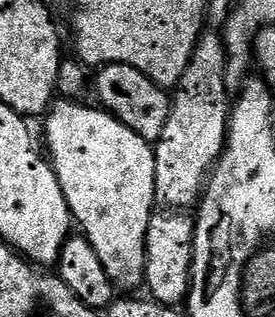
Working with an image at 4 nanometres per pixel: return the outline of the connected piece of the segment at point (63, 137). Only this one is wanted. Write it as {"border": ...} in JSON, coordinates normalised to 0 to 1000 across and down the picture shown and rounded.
{"border":[[[207,315],[178,338],[164,385],[164,435],[178,445],[178,486],[193,539],[207,546],[215,580],[229,593],[229,618],[251,647],[251,669],[265,678],[269,703],[287,716],[291,735],[331,770],[331,782],[345,782],[345,808],[360,808],[360,833],[375,833],[375,845],[389,858],[389,871],[411,890],[415,905],[440,902],[455,921],[484,921],[495,902],[509,905],[527,883],[527,748],[535,744],[535,719],[542,697],[553,694],[564,672],[564,492],[556,489],[556,461],[520,442],[520,429],[505,429],[491,416],[476,416],[476,404],[462,404],[462,391],[447,391],[415,372],[393,347],[378,341],[349,341],[335,347],[324,334],[302,331],[280,315]]]}

